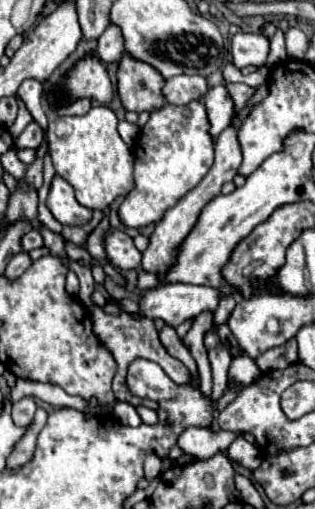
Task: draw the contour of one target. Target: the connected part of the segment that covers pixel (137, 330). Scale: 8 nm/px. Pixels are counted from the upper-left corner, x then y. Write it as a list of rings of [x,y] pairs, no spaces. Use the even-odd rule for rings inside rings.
[[[92,307],[92,309],[88,309],[88,311],[90,311],[90,315],[92,315],[94,333],[96,333],[98,341],[108,347],[108,351],[114,355],[114,359],[116,359],[116,363],[118,363],[118,371],[116,371],[114,383],[112,383],[112,391],[114,391],[116,401],[126,401],[126,403],[130,403],[130,405],[144,405],[144,407],[150,407],[150,409],[158,409],[158,403],[154,403],[154,401],[150,401],[150,399],[134,397],[134,395],[126,389],[126,367],[128,367],[134,359],[138,359],[138,357],[150,359],[150,361],[158,363],[158,365],[164,369],[164,373],[166,373],[176,385],[186,385],[186,383],[190,381],[190,371],[186,369],[186,365],[184,365],[182,361],[178,361],[176,357],[168,355],[166,347],[160,343],[158,331],[156,331],[152,319],[148,319],[148,317],[144,317],[144,319],[132,319],[126,311],[122,311],[122,315],[108,315],[108,313],[104,313],[100,307]]]

